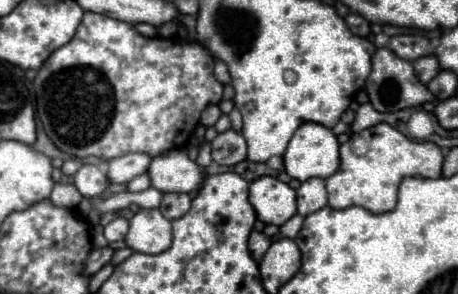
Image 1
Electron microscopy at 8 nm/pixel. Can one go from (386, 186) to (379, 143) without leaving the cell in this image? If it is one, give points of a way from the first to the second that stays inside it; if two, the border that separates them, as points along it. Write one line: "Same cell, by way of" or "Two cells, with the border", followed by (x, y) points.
Same cell, by way of (376, 186), (388, 155)

